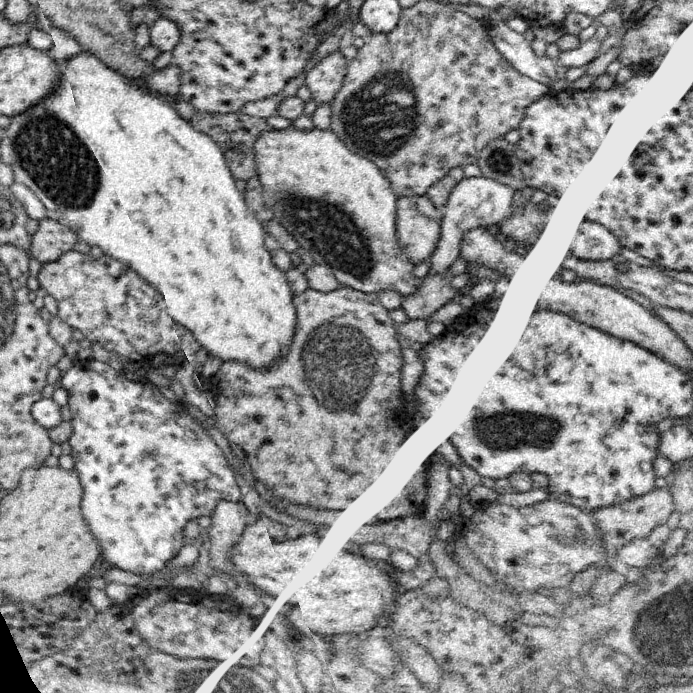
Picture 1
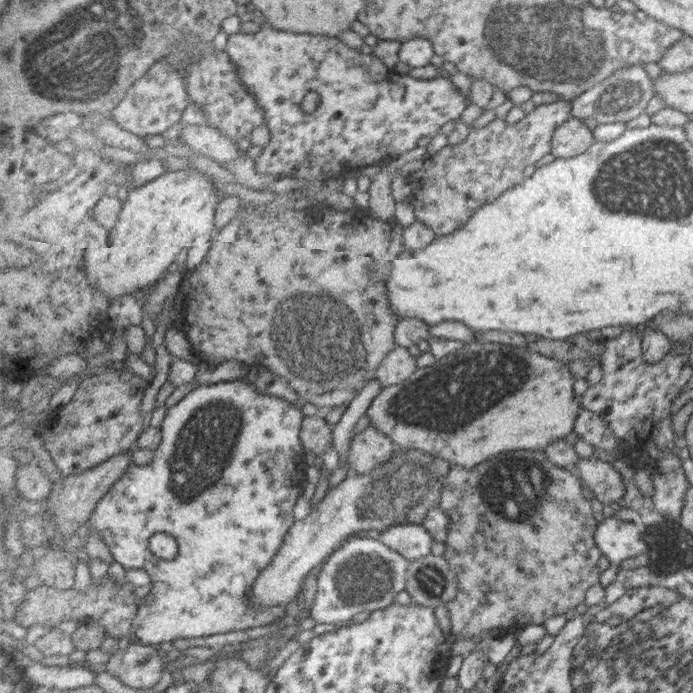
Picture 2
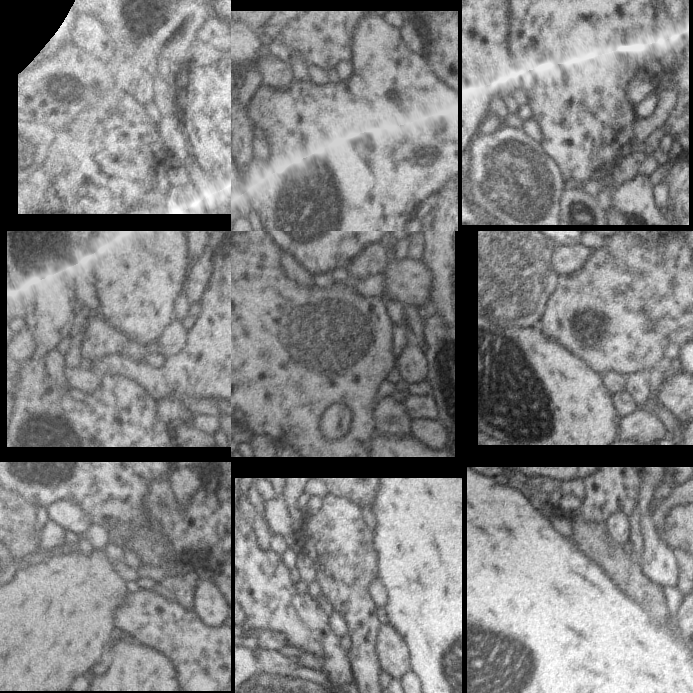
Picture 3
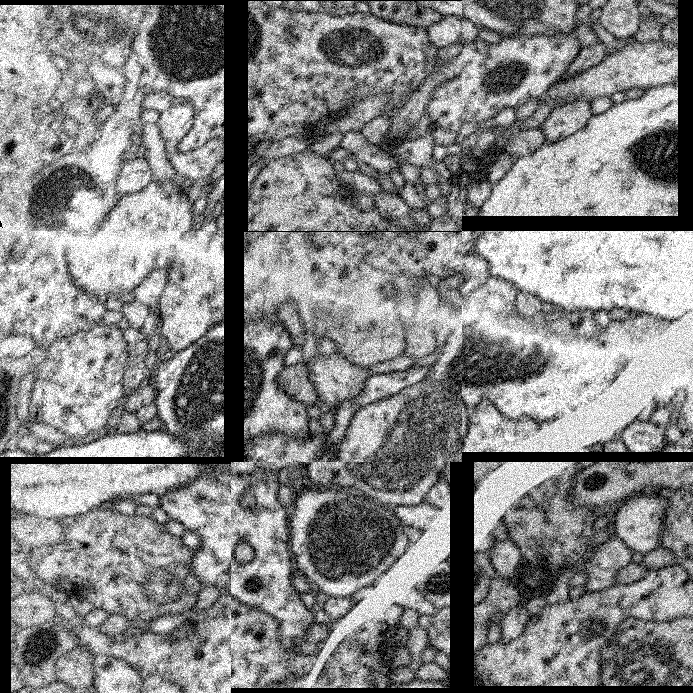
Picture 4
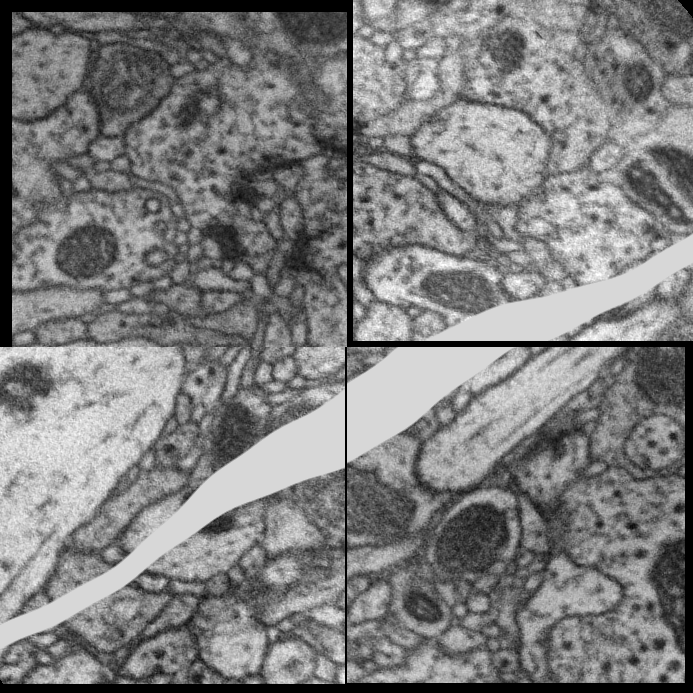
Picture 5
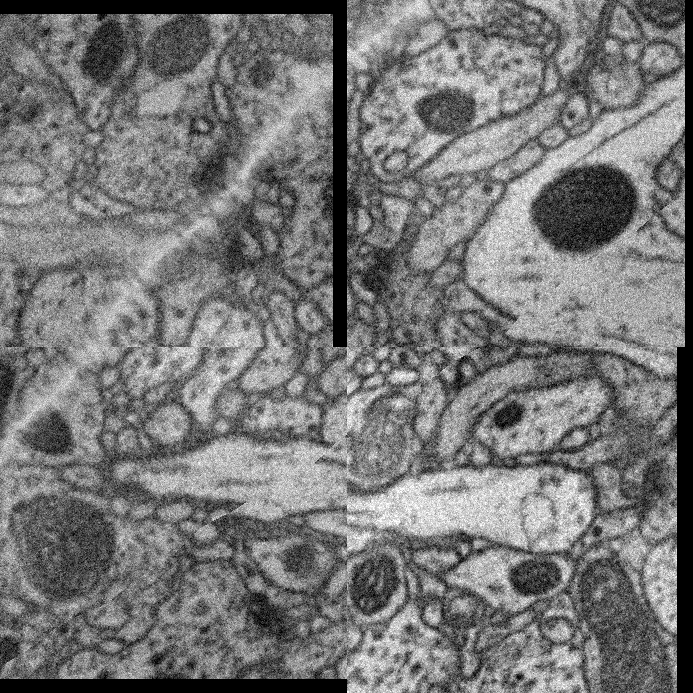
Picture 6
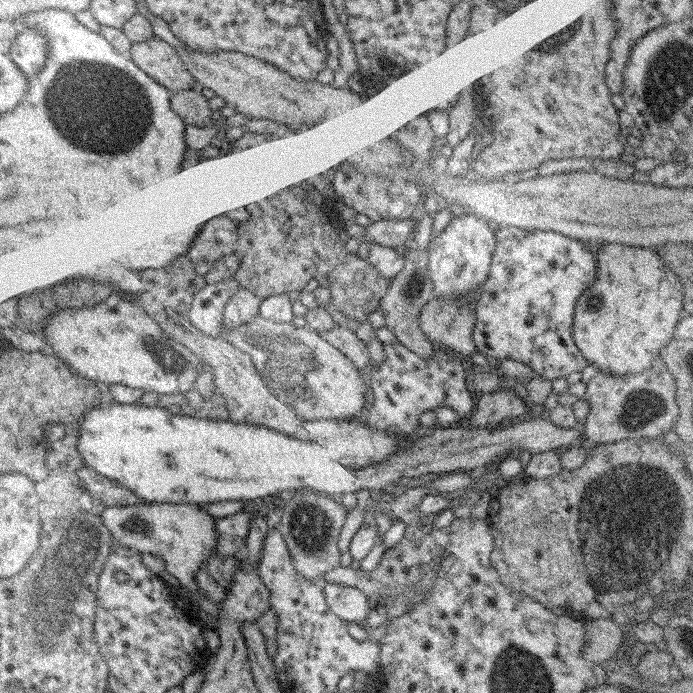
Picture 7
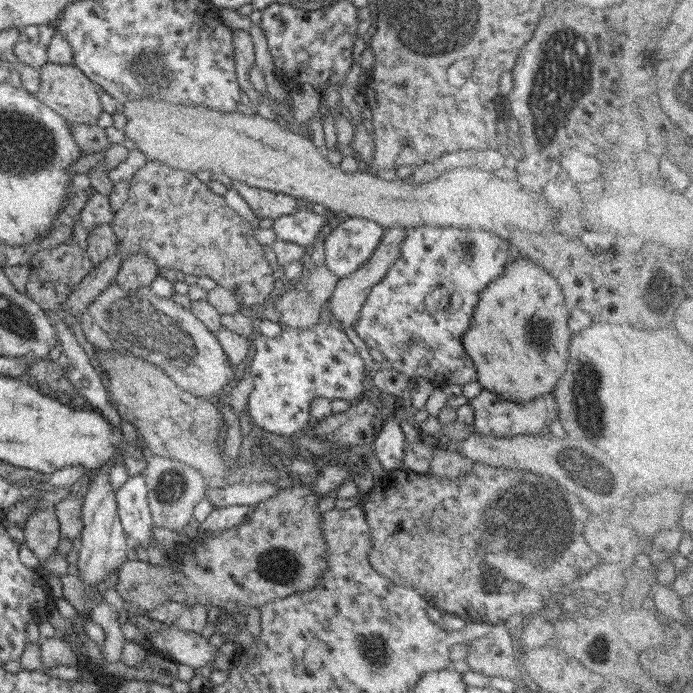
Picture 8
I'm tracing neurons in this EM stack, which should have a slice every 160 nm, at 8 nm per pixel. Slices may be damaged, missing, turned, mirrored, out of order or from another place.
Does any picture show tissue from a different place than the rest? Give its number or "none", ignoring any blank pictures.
none

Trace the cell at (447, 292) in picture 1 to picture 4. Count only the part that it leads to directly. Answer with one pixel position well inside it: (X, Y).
(296, 383)

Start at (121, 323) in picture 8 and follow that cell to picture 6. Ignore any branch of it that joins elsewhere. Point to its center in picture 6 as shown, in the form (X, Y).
(371, 443)

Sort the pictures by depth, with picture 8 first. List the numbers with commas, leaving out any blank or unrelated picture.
8, 7, 6, 5, 4, 3, 2, 1

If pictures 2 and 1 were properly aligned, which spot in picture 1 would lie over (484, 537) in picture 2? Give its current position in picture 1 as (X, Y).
(435, 129)

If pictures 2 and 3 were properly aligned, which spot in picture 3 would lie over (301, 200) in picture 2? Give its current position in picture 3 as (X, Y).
(224, 406)

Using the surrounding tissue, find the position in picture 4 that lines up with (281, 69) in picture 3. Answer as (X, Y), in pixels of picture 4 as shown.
(116, 503)

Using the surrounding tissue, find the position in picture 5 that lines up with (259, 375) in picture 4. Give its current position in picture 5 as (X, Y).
(442, 308)

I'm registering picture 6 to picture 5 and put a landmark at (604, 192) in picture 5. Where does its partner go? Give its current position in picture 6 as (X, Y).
(29, 376)

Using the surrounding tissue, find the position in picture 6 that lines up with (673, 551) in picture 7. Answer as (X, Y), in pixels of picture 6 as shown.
(12, 571)

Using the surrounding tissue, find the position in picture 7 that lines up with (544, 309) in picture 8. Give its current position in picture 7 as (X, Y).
(654, 310)

